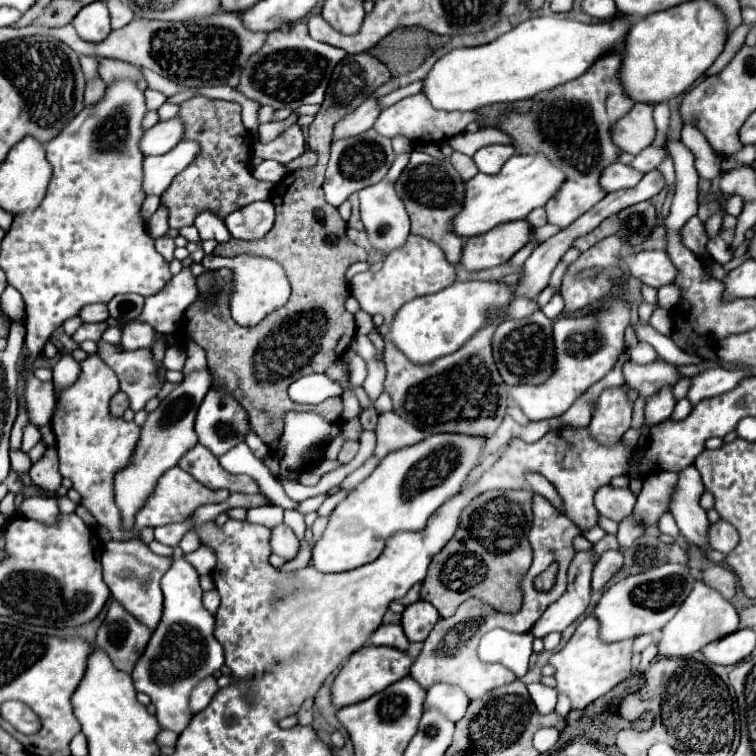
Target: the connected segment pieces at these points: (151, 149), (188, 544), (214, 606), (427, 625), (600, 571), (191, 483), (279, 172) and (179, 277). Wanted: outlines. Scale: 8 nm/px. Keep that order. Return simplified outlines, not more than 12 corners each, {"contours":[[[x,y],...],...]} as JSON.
{"contours":[[[180,118],[144,132],[146,156],[166,154],[184,138]],[[194,530],[182,538],[184,554],[198,550],[200,536]],[[218,591],[203,593],[203,606],[215,613],[220,605]],[[418,600],[402,612],[410,642],[424,642],[438,610]],[[618,550],[604,552],[592,572],[592,590],[602,590],[624,556]],[[182,468],[156,482],[138,510],[134,538],[144,528],[182,522],[202,504],[224,502]],[[264,160],[252,176],[256,180],[280,182],[286,166]],[[182,268],[146,298],[138,320],[168,336],[196,298],[196,276]]]}

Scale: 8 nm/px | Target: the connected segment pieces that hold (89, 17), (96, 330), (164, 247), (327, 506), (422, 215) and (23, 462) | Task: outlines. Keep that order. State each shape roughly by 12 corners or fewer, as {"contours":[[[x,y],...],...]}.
{"contours":[[[104,2],[88,4],[72,24],[82,40],[102,42],[110,14]],[[82,324],[72,338],[76,342],[98,342],[108,328],[102,324]],[[156,238],[156,250],[168,260],[174,260],[174,238]],[[340,490],[329,496],[318,509],[328,517],[350,492]],[[414,150],[396,180],[412,232],[452,264],[464,182],[448,160]],[[9,451],[11,469],[29,472],[32,463],[28,454]]]}

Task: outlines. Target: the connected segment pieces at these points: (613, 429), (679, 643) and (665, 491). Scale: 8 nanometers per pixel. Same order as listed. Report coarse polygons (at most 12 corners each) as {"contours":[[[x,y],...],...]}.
{"contours":[[[606,388],[590,432],[614,444],[630,428],[624,388]],[[696,582],[656,634],[658,654],[688,658],[738,630],[736,608]],[[658,472],[644,478],[632,512],[648,528],[668,510],[678,476]]]}

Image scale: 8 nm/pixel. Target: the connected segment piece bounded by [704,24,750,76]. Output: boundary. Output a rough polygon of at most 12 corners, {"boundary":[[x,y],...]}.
{"boundary":[[738,26],[704,76],[718,74],[744,46],[750,26]]}

